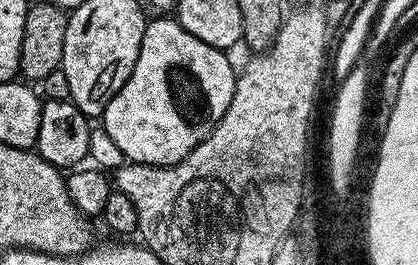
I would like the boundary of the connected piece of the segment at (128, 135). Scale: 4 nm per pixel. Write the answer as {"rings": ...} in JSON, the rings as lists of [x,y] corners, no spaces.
{"rings":[[[154,18],[147,23],[136,66],[100,117],[106,132],[112,134],[112,142],[120,146],[127,161],[163,166],[179,164],[216,127],[224,110],[228,110],[228,102],[232,102],[236,79],[236,68],[226,56],[229,55],[223,49],[208,46],[208,42],[200,42],[200,38],[188,34],[177,19]]]}

